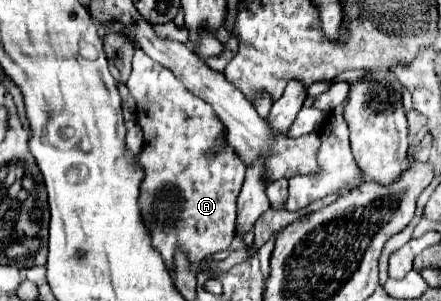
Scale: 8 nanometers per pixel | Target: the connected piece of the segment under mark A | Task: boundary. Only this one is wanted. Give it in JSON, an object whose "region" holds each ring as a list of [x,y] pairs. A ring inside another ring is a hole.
{"region":[[[138,48],[126,86],[136,100],[136,122],[144,132],[144,148],[138,158],[144,170],[140,210],[152,246],[162,254],[170,272],[174,272],[176,248],[188,256],[190,264],[228,250],[234,240],[236,198],[246,166],[228,144],[222,144],[220,118],[202,98],[190,94],[170,68],[160,66]]]}

